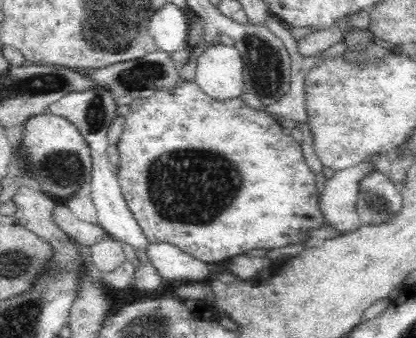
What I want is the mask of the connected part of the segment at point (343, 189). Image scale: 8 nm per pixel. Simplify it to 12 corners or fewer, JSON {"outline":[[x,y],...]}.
{"outline":[[366,159],[336,169],[321,202],[329,225],[342,234],[361,226],[362,181],[379,172]]}

